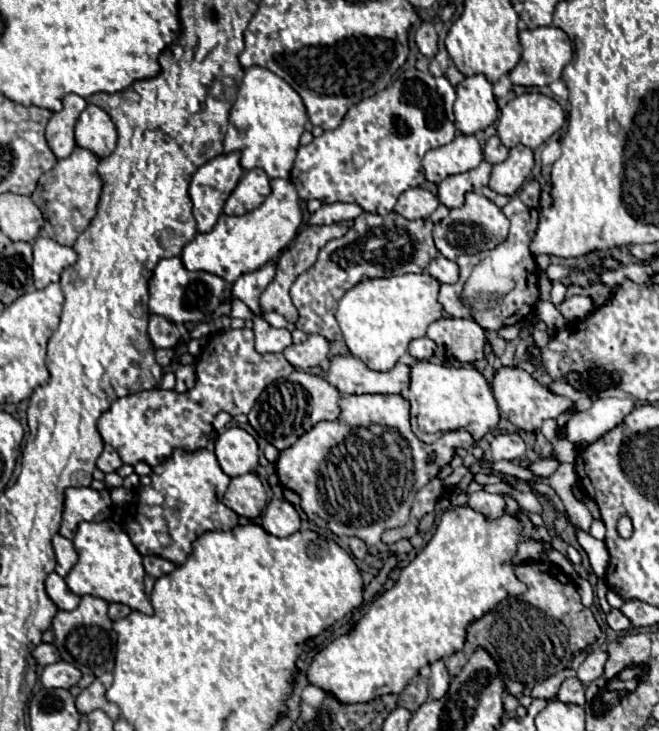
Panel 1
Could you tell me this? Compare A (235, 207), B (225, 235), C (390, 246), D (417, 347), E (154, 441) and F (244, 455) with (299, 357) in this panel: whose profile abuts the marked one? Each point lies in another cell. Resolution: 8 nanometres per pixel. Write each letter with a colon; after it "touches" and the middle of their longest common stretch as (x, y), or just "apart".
A: apart
B: apart
C: touches (321, 335)
D: apart
E: touches (288, 361)
F: apart

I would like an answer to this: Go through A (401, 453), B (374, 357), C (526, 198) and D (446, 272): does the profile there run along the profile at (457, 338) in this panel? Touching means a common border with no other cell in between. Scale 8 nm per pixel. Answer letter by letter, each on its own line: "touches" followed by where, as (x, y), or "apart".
A: apart
B: touches (431, 323)
C: touches (462, 318)
D: apart

